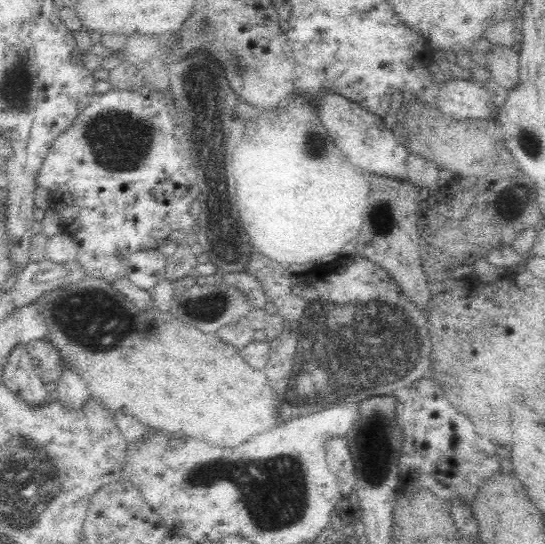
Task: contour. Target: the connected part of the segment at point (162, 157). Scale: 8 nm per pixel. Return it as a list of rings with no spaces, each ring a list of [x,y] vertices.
[[[144,83],[139,89],[134,91],[113,87],[103,94],[95,93],[89,102],[89,105],[81,112],[80,116],[73,121],[73,124],[61,133],[50,145],[47,156],[43,161],[42,167],[36,176],[36,185],[39,189],[45,189],[49,192],[52,200],[49,209],[51,226],[69,233],[79,246],[76,257],[77,262],[85,271],[85,274],[95,277],[103,277],[106,281],[114,282],[118,277],[126,276],[127,258],[134,253],[148,250],[165,248],[169,236],[173,230],[178,230],[184,235],[189,230],[194,229],[196,217],[197,198],[200,189],[197,190],[197,170],[193,166],[193,154],[189,150],[189,140],[185,136],[185,129],[178,118],[177,108],[171,94],[155,91],[149,83]]]

